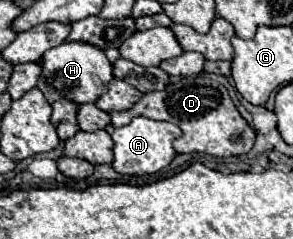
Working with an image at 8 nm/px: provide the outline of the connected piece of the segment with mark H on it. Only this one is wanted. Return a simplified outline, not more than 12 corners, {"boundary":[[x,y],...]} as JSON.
{"boundary":[[63,42],[43,54],[49,104],[95,102],[113,78],[103,50]]}

